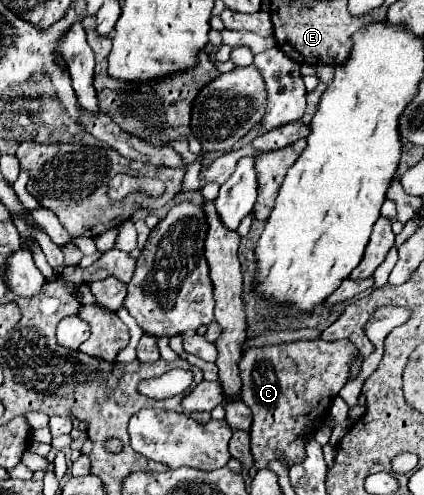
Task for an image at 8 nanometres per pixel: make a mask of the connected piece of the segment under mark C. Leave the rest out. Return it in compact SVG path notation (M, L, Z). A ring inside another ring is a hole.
M301 339L243 351L239 361L239 373L243 379L241 399L253 413L251 453L259 469L275 459L275 451L281 451L289 465L303 459L303 439L307 431L313 431L313 427L319 425L315 419L325 419L333 397L347 383L349 359L353 355L357 355L357 349L349 339Z

